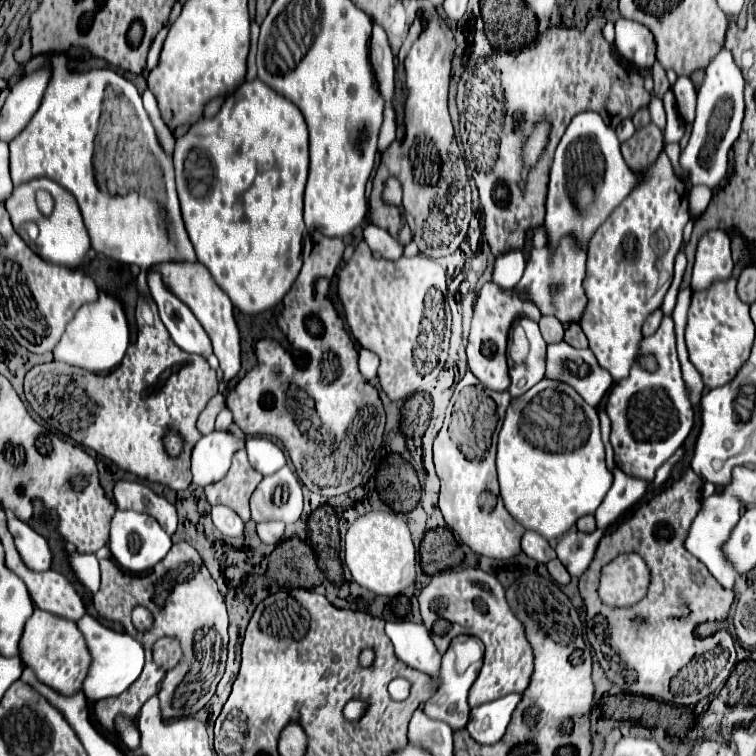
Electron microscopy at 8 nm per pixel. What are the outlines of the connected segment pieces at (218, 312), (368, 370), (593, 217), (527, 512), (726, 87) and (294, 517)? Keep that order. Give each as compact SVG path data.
M164 261L162 265L156 265L154 269L148 269L148 271L160 273L168 291L174 293L182 303L186 303L190 311L196 315L196 319L202 323L202 327L212 339L214 355L220 359L220 369L224 373L224 379L230 381L240 371L240 335L238 335L238 325L232 315L230 297L218 287L218 283L210 277L210 271L206 269L206 265L202 265L200 261L196 263Z
M362 347L360 355L358 355L358 365L360 365L360 373L366 379L372 379L372 377L376 377L376 369L378 369L380 361L378 361L378 355L374 355L374 351Z
M594 111L578 113L570 121L566 133L556 147L550 171L544 221L548 249L554 251L558 241L566 235L574 237L578 245L586 249L594 231L608 219L614 207L618 207L626 199L636 183L638 177L630 171L620 153L620 141L616 137L616 131L608 127Z
M542 379L528 393L512 399L506 411L500 437L498 437L496 465L498 465L500 495L510 515L522 527L540 533L548 541L564 535L562 533L562 491L564 493L570 491L570 523L574 525L578 521L576 513L580 513L580 517L594 513L612 485L612 473L606 469L606 463L604 463L604 443L600 439L600 419L596 409L590 407L576 393L574 387L554 379Z
M720 51L706 67L706 77L698 89L696 119L692 123L692 135L686 149L680 155L680 165L690 173L692 185L718 187L726 177L728 151L740 135L740 123L744 119L744 77L736 67L730 51Z
M288 465L260 481L250 497L250 511L256 523L272 519L294 523L300 519L302 487Z

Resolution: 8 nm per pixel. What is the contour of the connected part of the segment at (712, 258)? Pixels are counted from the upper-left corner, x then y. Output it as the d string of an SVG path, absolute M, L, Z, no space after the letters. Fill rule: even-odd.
M710 231L698 241L692 291L708 289L714 281L726 281L732 275L734 261L730 255L730 237L726 231Z

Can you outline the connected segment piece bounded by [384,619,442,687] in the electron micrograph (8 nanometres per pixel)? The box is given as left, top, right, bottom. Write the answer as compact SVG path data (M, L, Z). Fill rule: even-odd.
M399 619L386 622L384 631L394 645L396 657L402 663L429 675L437 687L441 685L440 659L442 655L436 651L430 639L430 633L424 625Z

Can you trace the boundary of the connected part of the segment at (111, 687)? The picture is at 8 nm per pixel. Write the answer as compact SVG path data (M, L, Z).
M84 615L76 623L78 623L78 629L82 631L86 645L90 649L90 655L92 655L92 667L84 681L86 699L90 703L96 703L100 699L116 697L122 691L126 691L138 679L138 675L144 667L144 649L142 649L140 641L130 637L128 633L116 633L116 631L104 627L100 621L96 621L90 615Z

